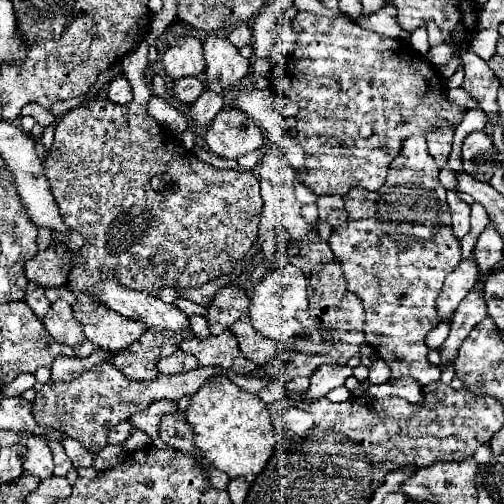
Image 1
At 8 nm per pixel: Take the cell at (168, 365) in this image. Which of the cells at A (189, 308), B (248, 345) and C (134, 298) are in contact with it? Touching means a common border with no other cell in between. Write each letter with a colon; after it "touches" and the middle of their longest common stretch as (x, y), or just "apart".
A: apart
B: apart
C: apart

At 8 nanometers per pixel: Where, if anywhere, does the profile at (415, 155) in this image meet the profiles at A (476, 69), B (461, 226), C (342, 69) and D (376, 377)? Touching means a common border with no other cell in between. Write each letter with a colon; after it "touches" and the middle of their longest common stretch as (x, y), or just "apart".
A: apart
B: touches (450, 217)
C: touches (400, 146)
D: touches (387, 366)

